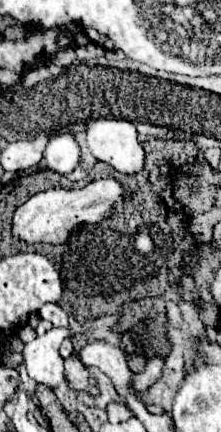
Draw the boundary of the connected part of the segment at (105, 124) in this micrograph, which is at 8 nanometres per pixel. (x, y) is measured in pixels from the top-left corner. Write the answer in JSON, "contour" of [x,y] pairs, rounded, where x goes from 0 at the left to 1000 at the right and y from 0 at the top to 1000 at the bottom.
{"contour":[[[416,275],[389,299],[389,336],[407,354],[543,400],[624,400],[652,387],[652,345],[624,326],[615,294],[570,275]]]}

